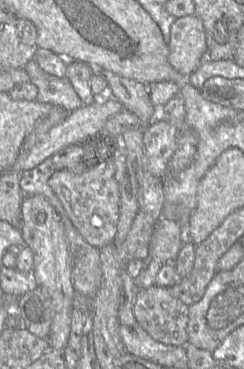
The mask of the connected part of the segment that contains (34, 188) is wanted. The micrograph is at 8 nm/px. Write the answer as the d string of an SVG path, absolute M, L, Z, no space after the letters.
M47 158L38 166L22 172L20 188L25 196L36 194L45 196L60 215L62 222L66 219L71 221L59 198L48 184L54 171L52 158Z

